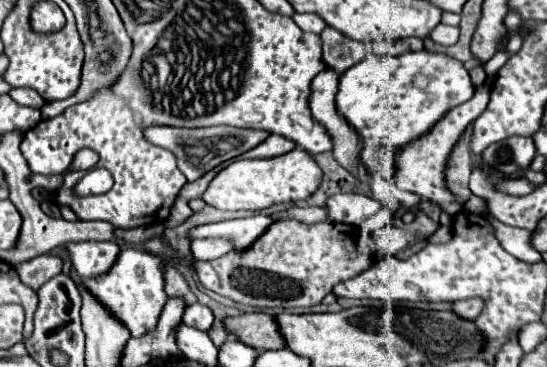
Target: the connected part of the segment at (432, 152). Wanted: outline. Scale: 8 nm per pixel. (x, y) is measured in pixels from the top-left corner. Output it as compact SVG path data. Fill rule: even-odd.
M480 85L478 91L474 93L474 97L468 103L448 111L448 115L442 121L438 121L438 125L432 127L432 131L426 137L422 137L416 143L410 143L408 147L400 149L394 155L394 165L396 165L396 177L394 179L396 179L396 183L404 185L406 191L416 193L418 197L424 197L424 199L430 199L430 201L438 203L440 209L448 215L458 215L460 211L464 211L464 205L458 203L456 197L448 191L444 173L446 173L446 165L448 165L448 159L450 159L450 153L452 153L454 145L458 143L458 139L462 137L466 127L482 115L488 101L490 101L490 87Z

